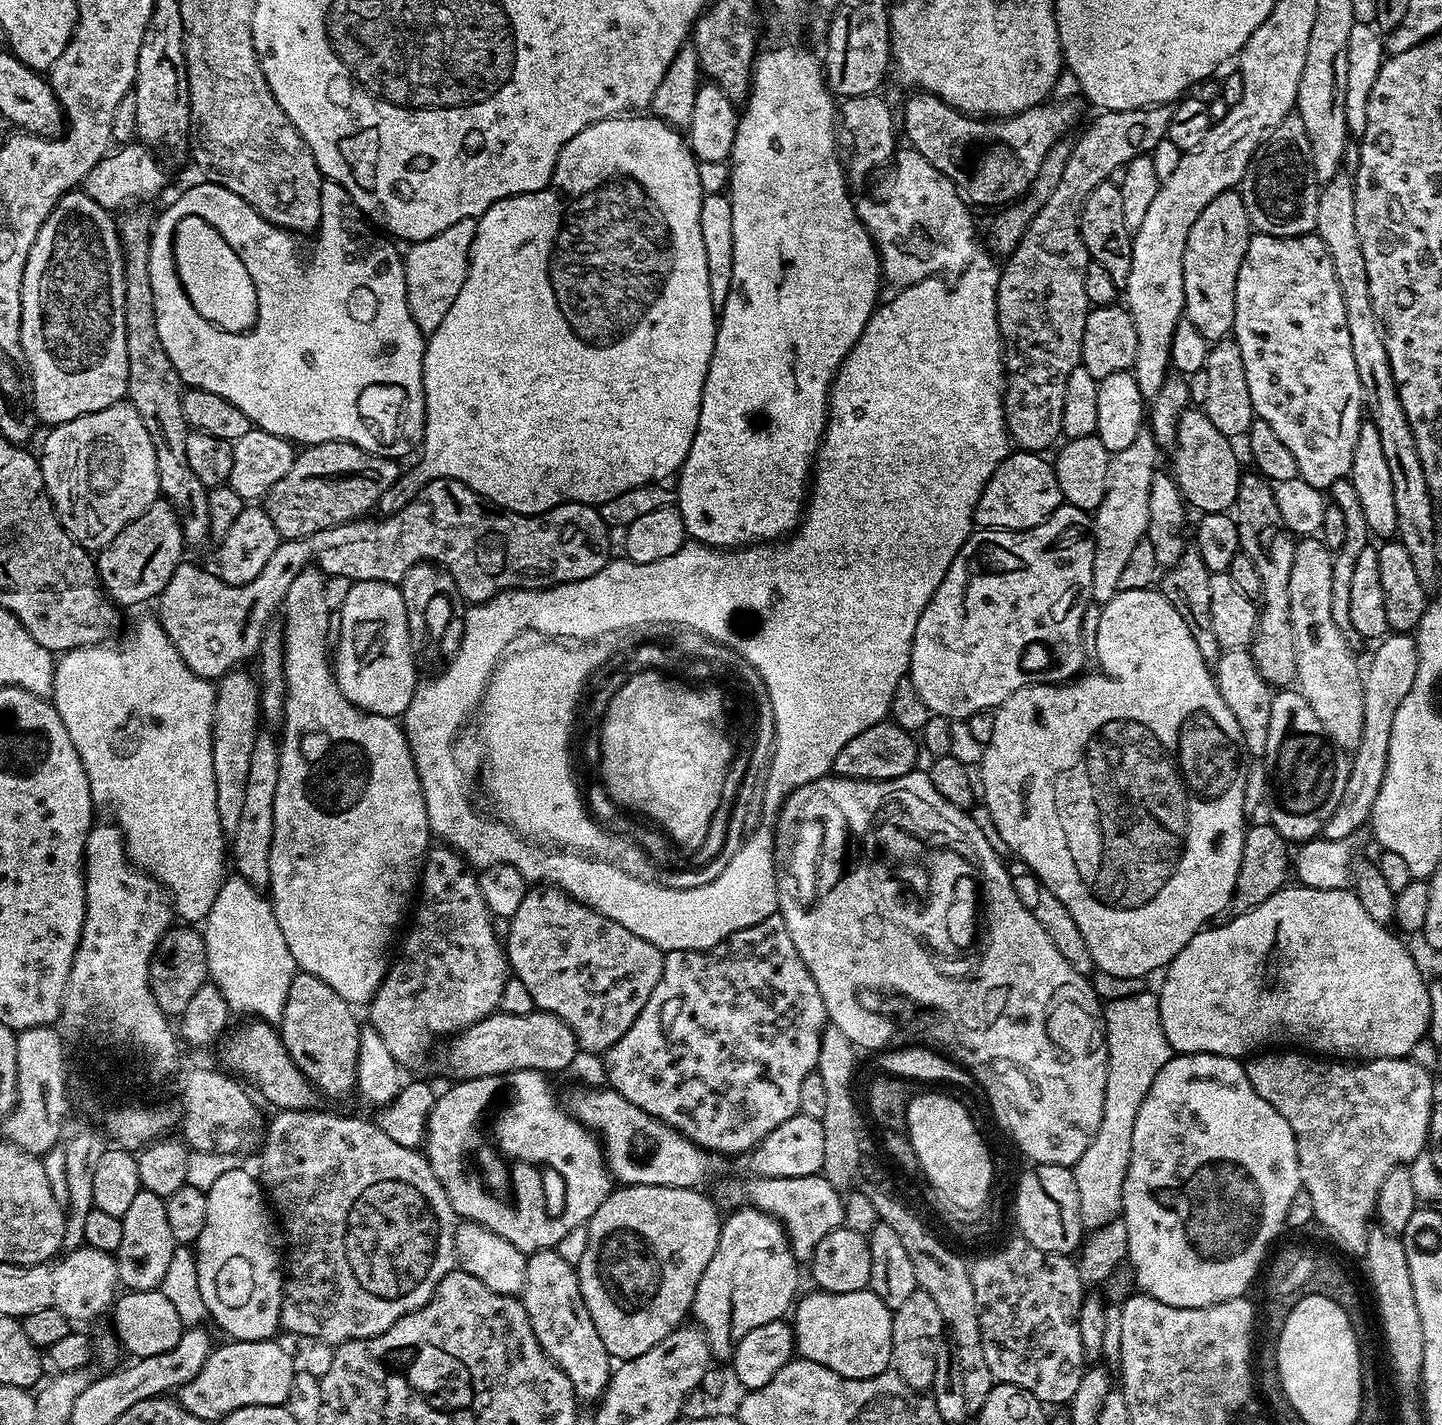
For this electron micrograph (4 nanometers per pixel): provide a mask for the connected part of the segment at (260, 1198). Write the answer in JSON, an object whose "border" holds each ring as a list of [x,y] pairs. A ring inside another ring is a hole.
{"border":[[[238,1166],[214,1186],[207,1190],[206,1226],[202,1226],[202,1234],[198,1234],[194,1251],[196,1254],[196,1273],[198,1274],[198,1290],[202,1294],[205,1313],[216,1319],[216,1324],[233,1341],[271,1340],[281,1331],[280,1307],[284,1297],[284,1277],[282,1271],[282,1229],[270,1207],[270,1201],[260,1181]]]}

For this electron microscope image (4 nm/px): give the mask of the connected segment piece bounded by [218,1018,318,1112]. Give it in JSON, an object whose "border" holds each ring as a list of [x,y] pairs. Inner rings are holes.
{"border":[[[263,1018],[249,1020],[252,1020],[249,1024],[240,1024],[236,1029],[233,1027],[219,1041],[220,1060],[225,1064],[221,1065],[253,1089],[256,1087],[273,1104],[273,1109],[285,1112],[306,1112],[315,1109],[318,1099],[316,1087],[304,1077],[302,1070],[298,1070],[298,1066],[290,1058],[286,1046],[280,1041],[279,1031]]]}

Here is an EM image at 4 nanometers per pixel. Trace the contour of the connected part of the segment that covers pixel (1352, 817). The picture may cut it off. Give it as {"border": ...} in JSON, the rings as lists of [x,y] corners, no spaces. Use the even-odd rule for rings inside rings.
{"border":[[[1391,633],[1386,636],[1376,647],[1378,647],[1363,675],[1363,700],[1362,700],[1362,736],[1359,746],[1353,751],[1353,760],[1350,760],[1346,786],[1343,788],[1342,798],[1335,807],[1334,814],[1324,824],[1323,837],[1332,840],[1344,839],[1355,835],[1358,828],[1369,821],[1375,798],[1377,798],[1382,778],[1385,774],[1385,766],[1388,764],[1388,750],[1390,738],[1390,726],[1393,725],[1393,716],[1397,712],[1402,698],[1413,685],[1417,674],[1417,648],[1416,639],[1409,633]]]}

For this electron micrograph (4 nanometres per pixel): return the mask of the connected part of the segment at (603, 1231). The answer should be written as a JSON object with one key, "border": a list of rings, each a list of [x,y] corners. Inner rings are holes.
{"border":[[[641,1184],[616,1186],[606,1198],[606,1202],[602,1202],[602,1206],[598,1206],[598,1210],[594,1210],[594,1214],[588,1220],[586,1251],[582,1253],[582,1262],[575,1265],[576,1277],[580,1283],[582,1298],[586,1302],[586,1310],[590,1310],[594,1330],[598,1330],[598,1338],[602,1338],[602,1346],[606,1346],[609,1357],[623,1362],[630,1358],[638,1358],[638,1354],[646,1354],[646,1350],[650,1350],[650,1346],[658,1346],[658,1342],[662,1342],[662,1338],[666,1338],[666,1334],[681,1327],[685,1323],[684,1315],[687,1317],[691,1313],[698,1282],[702,1282],[702,1270],[706,1270],[710,1258],[714,1258],[714,1250],[718,1246],[722,1223],[721,1209],[718,1207],[717,1201],[711,1195],[703,1196],[700,1192],[703,1191],[696,1188],[675,1188],[674,1186],[642,1186]]]}

